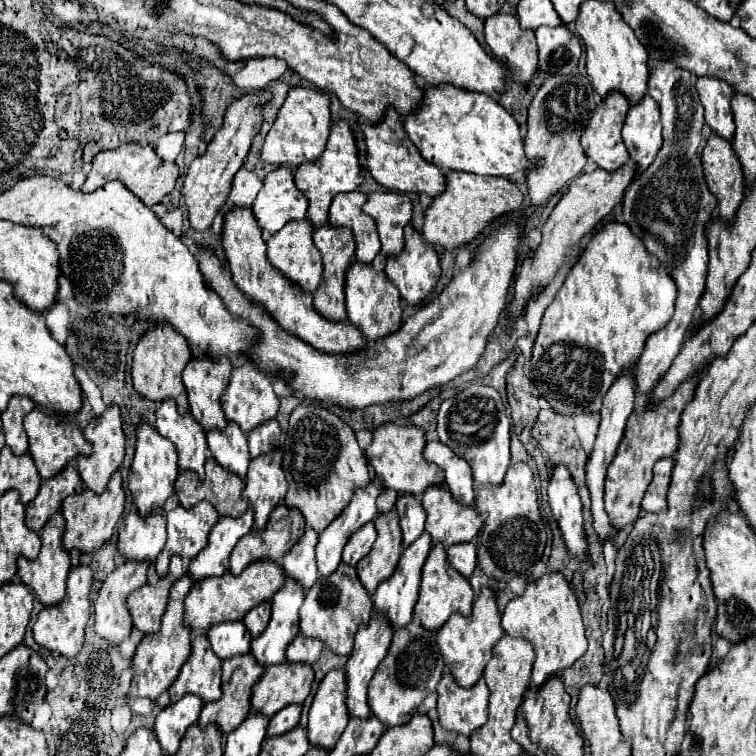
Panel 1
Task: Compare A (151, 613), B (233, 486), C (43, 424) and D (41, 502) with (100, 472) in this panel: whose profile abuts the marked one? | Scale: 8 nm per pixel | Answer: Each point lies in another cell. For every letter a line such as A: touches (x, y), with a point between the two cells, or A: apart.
A: apart
B: apart
C: touches (88, 443)
D: touches (79, 475)

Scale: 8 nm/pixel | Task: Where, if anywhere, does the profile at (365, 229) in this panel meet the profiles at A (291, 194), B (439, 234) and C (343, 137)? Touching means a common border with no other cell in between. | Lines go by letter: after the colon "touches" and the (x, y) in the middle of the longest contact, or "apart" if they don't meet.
A: apart
B: apart
C: touches (331, 201)

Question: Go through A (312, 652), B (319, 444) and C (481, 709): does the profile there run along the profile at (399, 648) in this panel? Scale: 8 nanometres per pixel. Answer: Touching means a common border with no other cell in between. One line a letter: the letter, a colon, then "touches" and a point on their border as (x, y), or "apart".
A: apart
B: apart
C: touches (436, 688)

